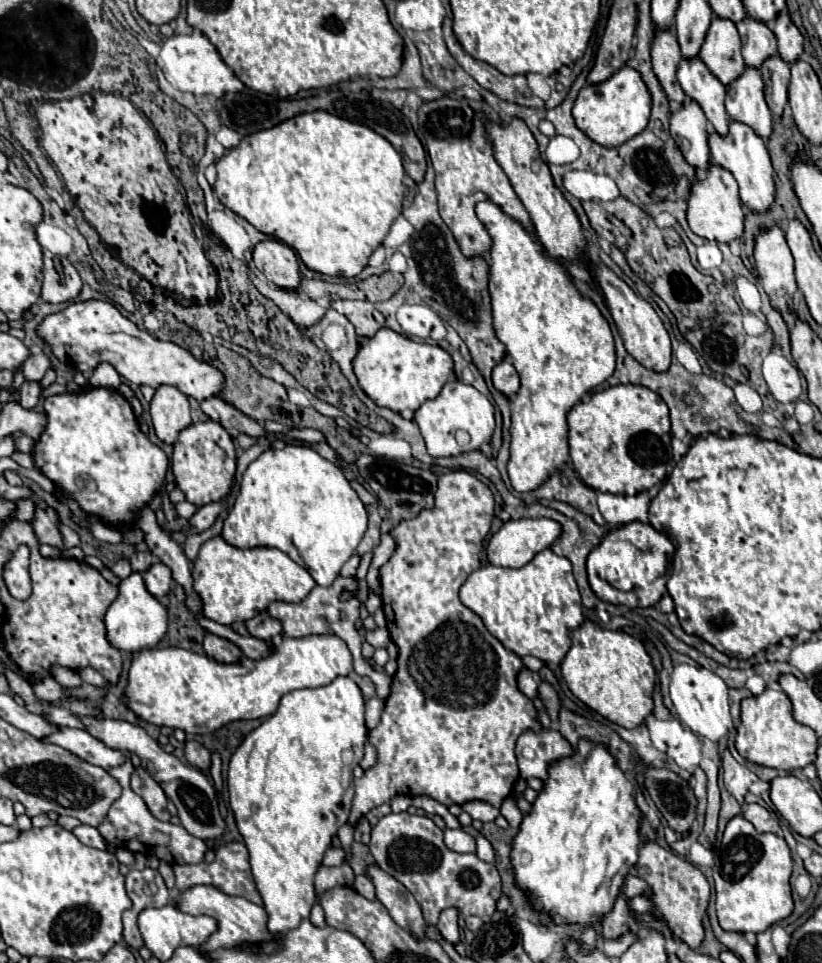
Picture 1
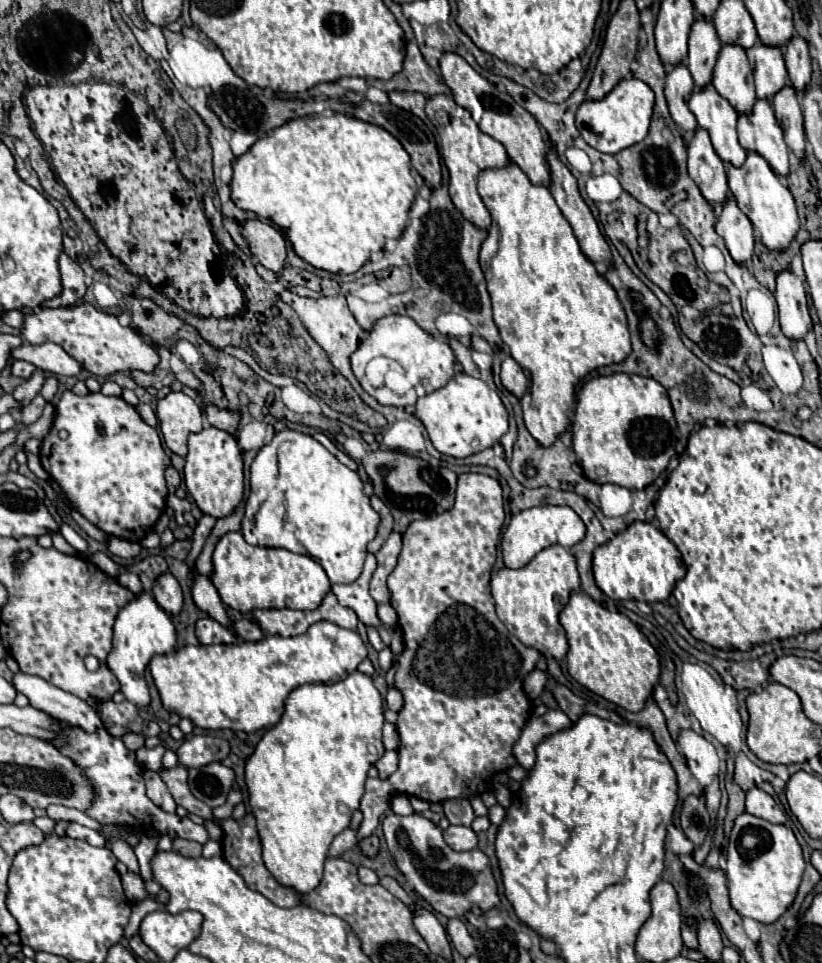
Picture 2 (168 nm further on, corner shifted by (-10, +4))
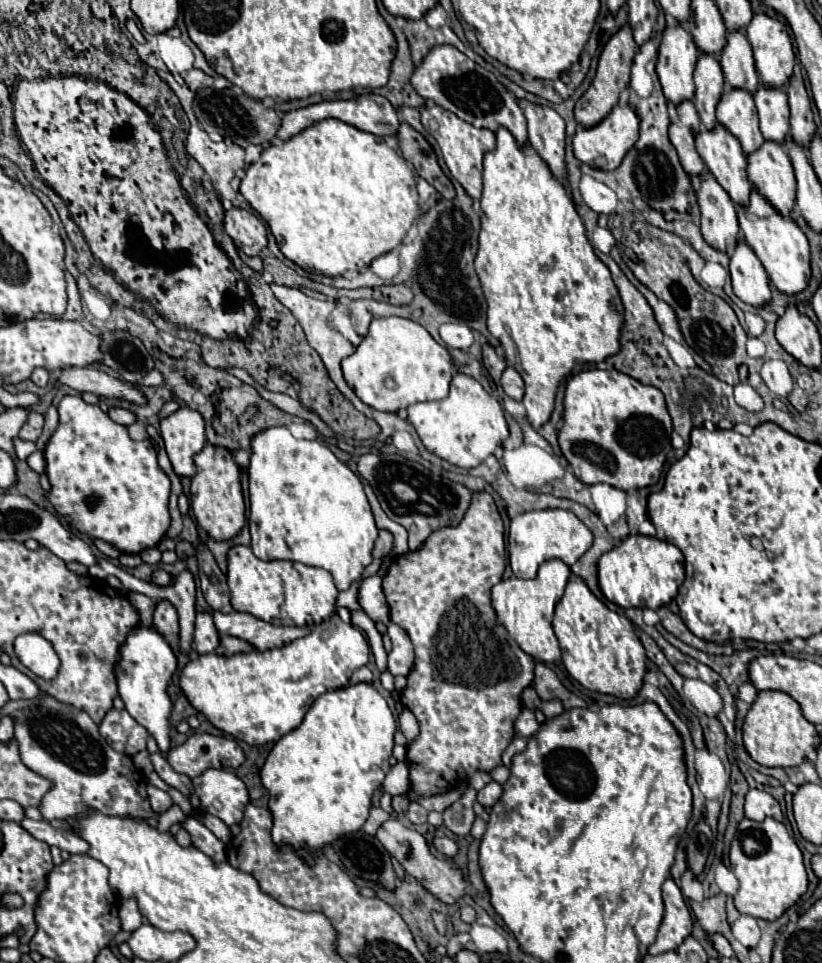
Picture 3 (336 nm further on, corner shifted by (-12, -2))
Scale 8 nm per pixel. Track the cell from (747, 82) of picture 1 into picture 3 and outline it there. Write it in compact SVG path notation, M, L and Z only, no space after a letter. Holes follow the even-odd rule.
M766 140L748 160L748 180L766 196L766 200L784 216L790 214L796 200L796 178L792 162L780 142Z

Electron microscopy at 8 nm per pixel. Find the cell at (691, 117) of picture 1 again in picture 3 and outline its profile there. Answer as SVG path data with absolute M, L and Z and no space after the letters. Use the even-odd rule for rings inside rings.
M702 172L698 180L698 206L702 212L702 236L704 240L718 248L730 250L740 238L740 226L736 218L734 202L710 172Z

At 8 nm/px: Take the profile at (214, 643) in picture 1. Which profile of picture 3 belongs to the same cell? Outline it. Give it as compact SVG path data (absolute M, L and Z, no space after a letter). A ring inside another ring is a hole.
M200 612L196 614L196 628L194 628L194 644L198 654L210 654L218 648L220 642L220 634L214 626L212 614L208 612Z

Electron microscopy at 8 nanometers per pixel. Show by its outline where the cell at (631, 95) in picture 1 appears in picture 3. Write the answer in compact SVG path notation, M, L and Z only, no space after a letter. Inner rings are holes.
M624 104L624 106L614 106L612 112L602 120L598 122L596 126L592 128L584 128L580 126L574 134L574 156L594 168L600 168L600 170L614 170L620 166L624 154L634 146L634 142L638 140L638 134L640 134L640 122L642 118L638 118L638 112L630 106L630 104Z

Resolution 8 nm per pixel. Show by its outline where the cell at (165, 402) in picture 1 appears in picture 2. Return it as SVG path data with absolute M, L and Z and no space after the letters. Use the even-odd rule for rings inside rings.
M170 392L166 398L158 400L156 416L166 446L184 458L188 434L202 430L200 406L184 392Z

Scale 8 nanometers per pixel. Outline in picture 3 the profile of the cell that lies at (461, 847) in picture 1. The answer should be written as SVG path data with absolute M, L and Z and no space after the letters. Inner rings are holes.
M436 838L434 840L434 848L440 852L440 854L444 854L444 856L450 856L450 858L454 858L456 854L458 854L458 844L452 840L452 838Z

